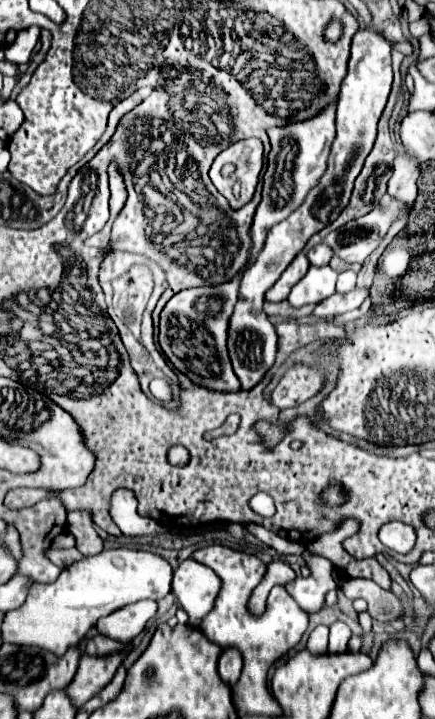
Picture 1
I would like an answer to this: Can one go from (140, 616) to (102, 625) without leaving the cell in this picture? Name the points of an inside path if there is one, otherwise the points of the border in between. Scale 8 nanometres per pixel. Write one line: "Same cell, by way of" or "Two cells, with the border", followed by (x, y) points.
Same cell, by way of (121, 624)

